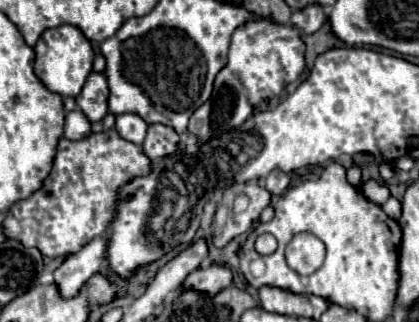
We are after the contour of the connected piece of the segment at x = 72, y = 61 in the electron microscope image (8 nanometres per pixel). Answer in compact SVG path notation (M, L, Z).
M59 25L55 29L47 29L39 43L35 45L35 75L43 81L43 85L59 93L61 97L77 97L93 71L93 49L89 39L75 25Z

